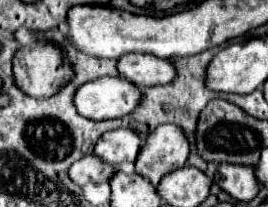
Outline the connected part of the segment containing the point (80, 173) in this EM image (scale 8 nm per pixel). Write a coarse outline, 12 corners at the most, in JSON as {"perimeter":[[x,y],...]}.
{"perimeter":[[92,153],[68,169],[70,179],[80,187],[108,181],[114,167]]}

